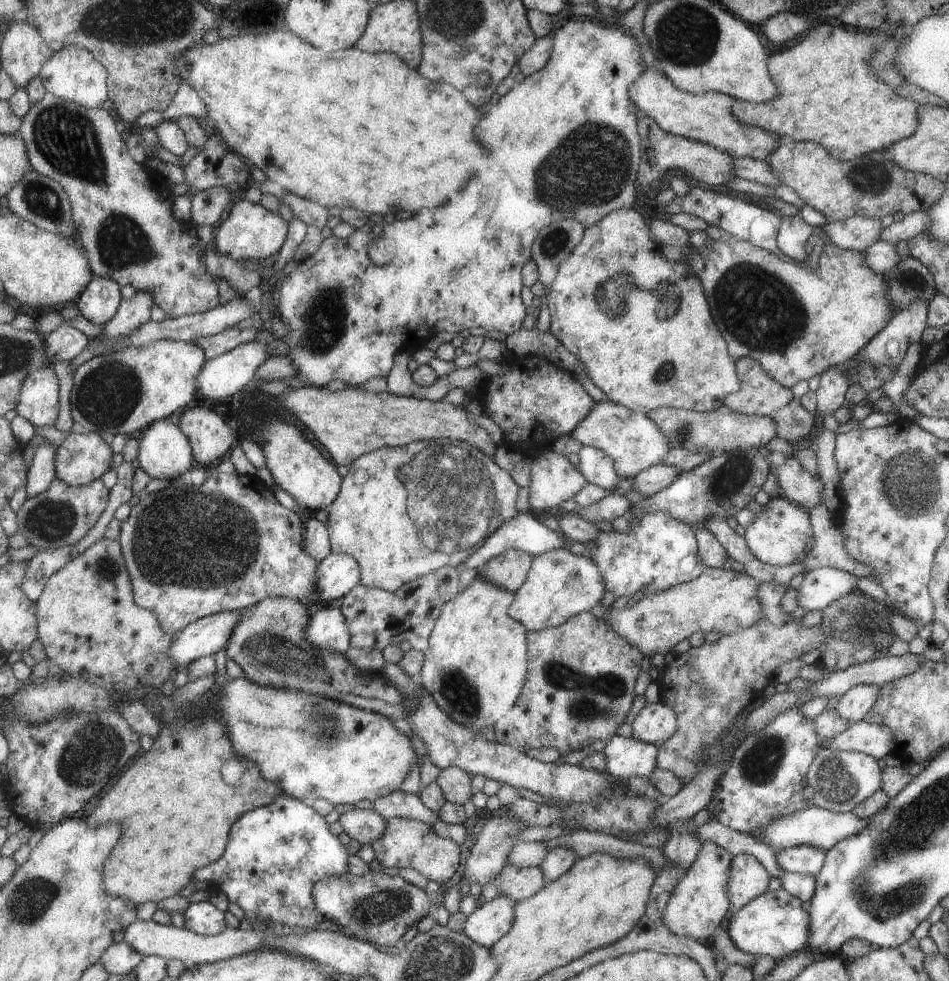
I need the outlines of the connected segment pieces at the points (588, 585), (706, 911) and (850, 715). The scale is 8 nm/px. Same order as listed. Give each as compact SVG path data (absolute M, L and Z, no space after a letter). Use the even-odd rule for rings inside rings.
M553 549L532 557L524 584L517 589L508 614L527 631L555 628L577 612L589 611L606 591L599 567L589 557L574 555L567 549Z
M713 841L702 842L690 867L676 882L675 891L668 898L663 919L669 932L708 943L713 932L723 924L729 909L731 909L727 886L728 870L731 868L732 858L727 850Z
M876 684L852 686L840 696L834 709L839 713L839 716L853 724L862 720L863 715L875 704L879 693L880 687Z

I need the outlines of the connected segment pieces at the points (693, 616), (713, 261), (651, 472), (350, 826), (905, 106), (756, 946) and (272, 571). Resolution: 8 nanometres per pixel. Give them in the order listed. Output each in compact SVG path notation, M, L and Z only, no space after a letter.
M705 567L704 572L692 581L643 597L631 608L625 605L620 610L614 610L609 606L609 613L603 620L628 643L636 646L641 654L649 658L652 654L665 655L693 632L713 631L728 635L757 622L761 605L756 592L760 584L744 572Z
M734 239L733 242L731 240L723 242L717 240L711 246L691 247L693 253L689 254L683 262L692 266L697 278L700 279L704 294L707 296L708 306L711 308L712 318L715 320L716 326L720 329L725 342L728 342L728 354L733 355L733 358L749 357L756 360L772 379L776 379L781 386L787 388L791 388L799 380L807 380L815 374L820 375L829 367L842 367L851 362L856 354L892 320L892 316L897 312L897 310L894 310L892 303L888 301L888 285L884 281L883 276L875 274L864 263L864 252L841 249L831 242L824 242L818 266L816 269L811 270L809 267L804 266L803 263L795 266L791 262L783 262L767 249L754 247L749 241Z
M664 462L651 465L632 478L633 490L643 495L652 495L670 485L681 472L683 471L677 466L666 465Z
M353 809L339 815L337 820L343 832L362 844L376 841L383 833L387 820L373 809Z
M817 24L809 28L805 38L795 46L785 51L771 52L769 74L780 93L772 101L764 103L735 100L732 114L747 126L758 126L778 134L783 141L813 141L821 144L839 161L848 161L871 151L885 150L895 141L911 136L919 126L919 105L899 96L891 86L875 76L875 70L869 69L871 53L880 50L881 43L888 37L879 30L867 34L863 30L843 28L841 24Z
M781 888L765 891L734 911L726 922L726 931L739 950L756 956L767 954L778 960L808 949L808 942L811 940L810 918L801 908L801 901Z
M219 473L207 476L199 486L192 483L169 486L141 494L139 502L130 508L128 517L121 523L119 539L136 605L152 610L159 619L161 630L174 636L198 618L221 611L242 610L267 597L318 602L320 592L316 590L315 572L319 563L301 550L303 529L299 516L281 508L271 490L255 474Z

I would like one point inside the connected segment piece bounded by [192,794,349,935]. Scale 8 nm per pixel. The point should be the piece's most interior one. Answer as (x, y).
(275, 853)

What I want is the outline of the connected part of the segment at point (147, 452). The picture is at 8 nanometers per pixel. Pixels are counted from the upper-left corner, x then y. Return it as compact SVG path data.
M168 419L153 421L140 433L136 434L138 451L136 459L138 468L146 472L150 478L167 480L191 469L192 449L179 426L172 424Z

